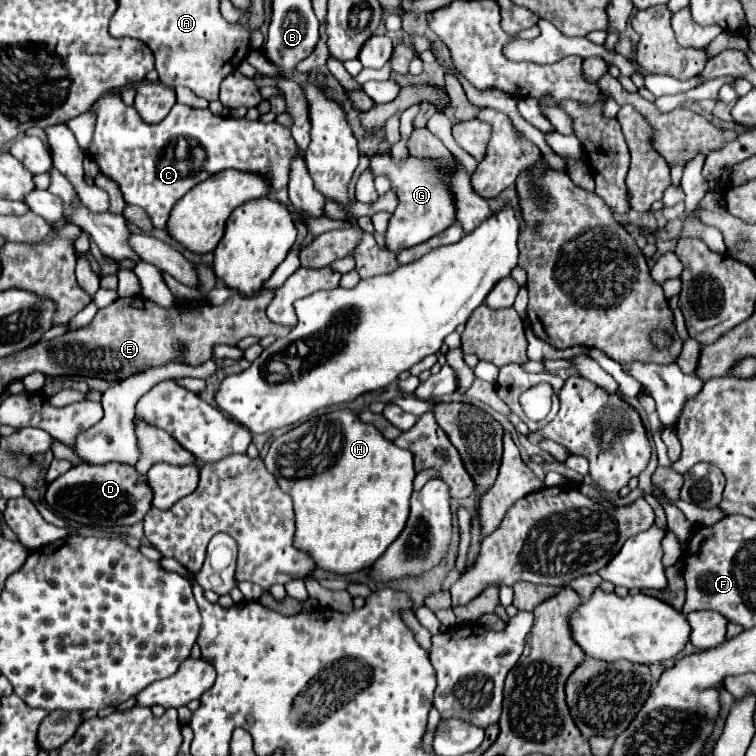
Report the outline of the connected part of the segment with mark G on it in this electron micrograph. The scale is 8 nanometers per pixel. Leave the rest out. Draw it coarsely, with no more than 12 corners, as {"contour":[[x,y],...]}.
{"contour":[[371,157],[399,207],[385,247],[415,247],[455,223],[445,161]]}

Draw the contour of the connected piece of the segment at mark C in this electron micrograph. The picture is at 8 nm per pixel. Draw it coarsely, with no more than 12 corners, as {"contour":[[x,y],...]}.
{"contour":[[119,91],[93,103],[87,155],[165,229],[223,169],[273,191],[297,153],[279,123],[177,103],[151,125]]}

